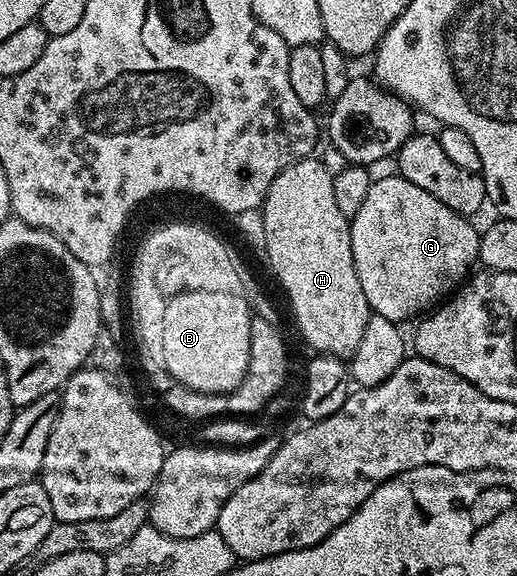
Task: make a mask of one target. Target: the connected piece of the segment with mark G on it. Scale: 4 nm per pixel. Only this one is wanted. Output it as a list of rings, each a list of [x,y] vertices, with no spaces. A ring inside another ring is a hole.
[[[397,175],[382,177],[379,181],[378,178],[371,180],[368,187],[368,196],[364,198],[364,204],[360,207],[360,211],[356,211],[354,217],[349,218],[349,223],[350,238],[352,239],[352,259],[356,267],[356,275],[360,279],[360,288],[364,290],[364,299],[368,299],[370,312],[384,315],[384,319],[406,323],[409,317],[415,316],[414,318],[417,318],[419,315],[425,314],[435,303],[441,302],[447,295],[453,294],[467,280],[468,274],[475,268],[473,265],[476,265],[478,261],[480,233],[477,228],[474,230],[473,224],[475,222],[471,218],[461,217],[456,211],[452,211],[452,207],[444,207],[444,203],[440,203],[440,199],[436,199],[436,195],[428,195],[428,191],[416,187],[416,183],[408,183],[408,179]]]

